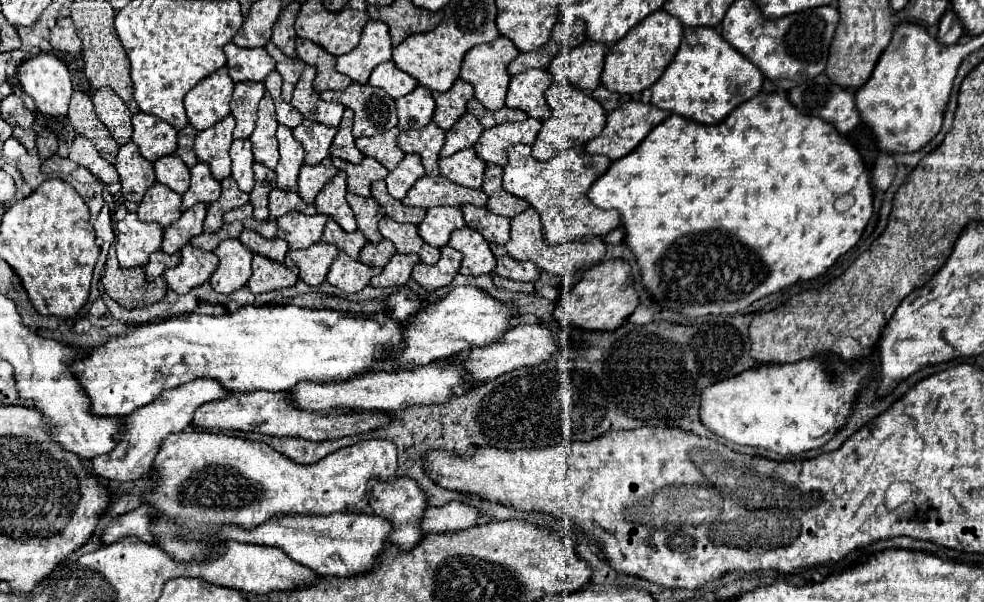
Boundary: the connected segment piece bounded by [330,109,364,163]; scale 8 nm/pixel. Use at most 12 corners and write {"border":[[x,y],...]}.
{"border":[[346,109],[330,155],[360,163],[364,155],[352,137],[354,113]]}

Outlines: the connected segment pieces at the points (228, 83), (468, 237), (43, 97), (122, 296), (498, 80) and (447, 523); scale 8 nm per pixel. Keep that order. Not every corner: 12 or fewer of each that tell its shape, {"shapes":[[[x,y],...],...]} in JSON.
{"shapes":[[[226,67],[184,99],[196,131],[230,113],[234,81]],[[470,227],[452,233],[450,247],[464,259],[462,275],[492,273],[496,259]],[[50,53],[18,67],[38,111],[66,115],[72,81]],[[114,247],[102,285],[126,309],[152,305],[168,291],[162,275],[120,269]],[[500,35],[464,55],[460,77],[490,111],[504,107],[508,63],[520,51]],[[462,501],[426,509],[422,531],[470,529],[482,513]]]}

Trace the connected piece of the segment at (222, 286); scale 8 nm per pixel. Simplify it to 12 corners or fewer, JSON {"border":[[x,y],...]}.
{"border":[[240,239],[222,241],[210,279],[218,293],[244,287],[252,275],[252,251]]}

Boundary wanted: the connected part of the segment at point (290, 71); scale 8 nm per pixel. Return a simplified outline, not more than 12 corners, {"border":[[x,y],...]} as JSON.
{"border":[[272,41],[266,51],[282,75],[282,99],[290,103],[306,63],[286,57]]}

